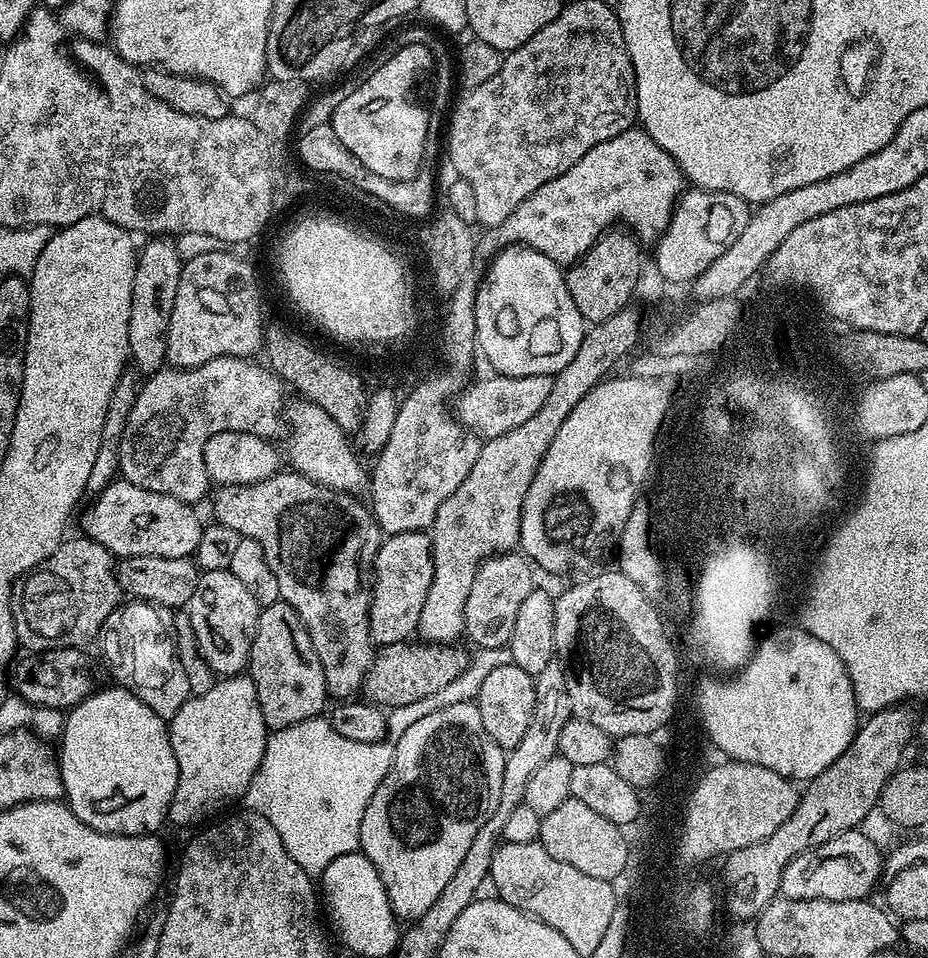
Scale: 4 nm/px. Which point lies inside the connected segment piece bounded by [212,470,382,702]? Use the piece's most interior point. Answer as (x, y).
(321, 543)

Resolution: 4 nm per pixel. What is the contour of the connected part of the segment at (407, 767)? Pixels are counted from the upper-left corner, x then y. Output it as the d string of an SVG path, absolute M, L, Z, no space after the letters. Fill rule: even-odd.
M458 702L454 706L434 710L430 714L426 714L426 718L418 718L418 722L414 722L414 726L408 727L395 741L390 770L386 774L386 778L382 778L378 790L374 790L374 798L370 798L370 802L362 814L359 851L363 852L368 861L380 871L380 877L386 886L386 894L392 903L392 912L401 921L417 921L420 916L426 914L426 910L434 906L434 902L438 901L438 896L446 889L450 878L453 878L458 866L461 865L466 850L477 837L478 830L497 810L499 796L502 794L505 759L505 749L500 748L498 742L494 742L494 738L490 738L490 734L486 734L486 730L482 726L482 714L478 714L478 706L474 702Z

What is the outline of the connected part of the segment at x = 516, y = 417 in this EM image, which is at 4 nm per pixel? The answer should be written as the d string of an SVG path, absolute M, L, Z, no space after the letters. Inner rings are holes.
M488 374L485 380L469 383L454 400L454 415L469 433L480 438L501 436L522 422L530 422L550 398L551 376L502 376ZM456 404L456 408L455 408Z

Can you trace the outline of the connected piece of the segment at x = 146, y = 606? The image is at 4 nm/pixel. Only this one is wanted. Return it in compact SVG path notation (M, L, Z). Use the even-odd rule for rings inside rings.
M143 600L121 603L112 611L110 618L106 618L98 637L99 644L104 664L119 687L133 692L166 722L182 710L190 693L186 670L182 670L182 662L178 658L173 609Z

